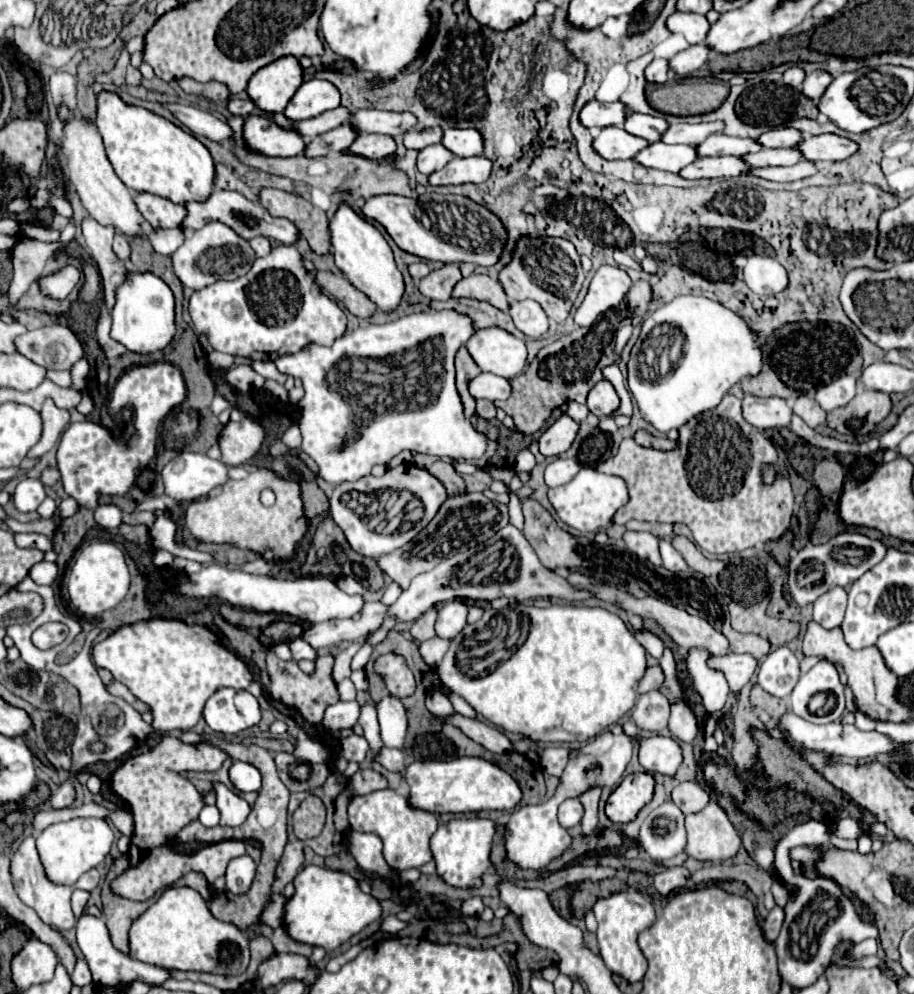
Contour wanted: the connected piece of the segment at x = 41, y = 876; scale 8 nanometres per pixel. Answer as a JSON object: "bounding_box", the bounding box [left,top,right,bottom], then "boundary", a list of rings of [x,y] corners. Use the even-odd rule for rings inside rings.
{"bounding_box":[10,835,100,931],"boundary":[[[34,835],[32,837],[26,837],[22,841],[22,845],[18,847],[18,851],[10,857],[10,873],[12,873],[14,889],[16,889],[18,897],[22,899],[22,903],[26,903],[28,907],[32,907],[46,925],[50,925],[52,929],[58,929],[58,931],[66,931],[66,929],[72,929],[76,925],[76,919],[74,919],[72,909],[70,909],[72,891],[74,889],[92,891],[98,885],[98,879],[100,879],[98,871],[96,869],[90,869],[74,885],[56,885],[56,883],[52,883],[46,877],[46,873],[44,873],[44,865],[40,861],[38,849],[36,849],[36,837]]]}

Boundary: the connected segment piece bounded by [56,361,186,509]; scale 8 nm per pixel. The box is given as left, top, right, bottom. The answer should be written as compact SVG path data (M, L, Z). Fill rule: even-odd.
M166 361L130 367L118 379L114 389L118 389L122 395L128 395L130 407L138 411L138 423L136 423L138 435L132 449L118 449L118 443L112 439L108 429L96 423L82 421L82 423L70 423L70 427L62 435L62 441L56 453L64 491L70 497L74 497L80 503L80 507L96 509L94 501L100 495L118 495L118 497L128 495L140 471L146 469L156 455L156 437L158 437L160 421L186 397L186 385L184 385L182 373L178 371L178 367Z

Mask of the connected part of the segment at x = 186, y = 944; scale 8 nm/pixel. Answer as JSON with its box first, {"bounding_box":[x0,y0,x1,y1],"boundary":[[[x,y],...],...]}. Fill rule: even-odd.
{"bounding_box":[130,887,250,977],"boundary":[[[170,887],[170,889],[166,889],[166,891],[160,895],[160,899],[158,899],[144,915],[140,915],[140,917],[132,923],[132,927],[130,927],[130,957],[136,959],[136,961],[142,961],[142,963],[150,963],[150,965],[168,969],[168,971],[202,971],[202,973],[214,973],[214,975],[226,975],[226,977],[228,977],[228,975],[242,975],[242,973],[246,971],[248,961],[250,961],[250,947],[248,947],[246,935],[244,935],[236,925],[218,921],[218,919],[210,913],[208,903],[200,897],[198,891],[194,891],[194,889],[190,889],[190,887]]]}

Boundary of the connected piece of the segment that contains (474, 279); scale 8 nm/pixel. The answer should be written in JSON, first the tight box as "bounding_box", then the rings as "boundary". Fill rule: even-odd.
{"bounding_box":[452,275,510,311],"boundary":[[[470,275],[470,277],[462,279],[456,285],[452,297],[472,297],[472,299],[488,301],[490,305],[498,307],[500,311],[508,311],[508,307],[510,307],[502,283],[488,275]]]}

